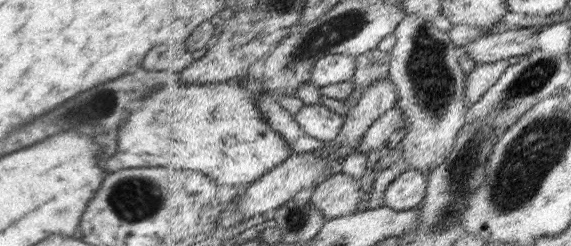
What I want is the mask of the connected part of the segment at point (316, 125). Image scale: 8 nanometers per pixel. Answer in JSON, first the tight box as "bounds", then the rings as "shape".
{"bounds":[296,103,346,142],"shape":[[[319,103],[319,105],[304,105],[296,114],[296,119],[309,136],[325,142],[333,142],[342,135],[346,125],[346,116]]]}

